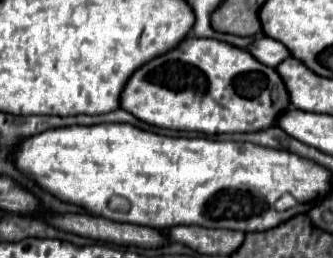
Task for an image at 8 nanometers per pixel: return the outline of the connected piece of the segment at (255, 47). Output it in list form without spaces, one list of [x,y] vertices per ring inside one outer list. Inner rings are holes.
[[[263,37],[263,39],[257,39],[253,43],[247,45],[247,51],[257,59],[261,61],[263,65],[269,65],[269,67],[275,67],[275,63],[291,57],[289,51],[285,49],[285,45],[281,45],[279,41],[271,39],[271,37]]]

